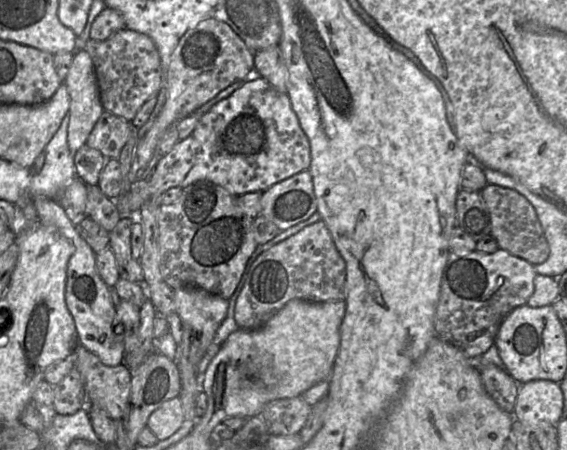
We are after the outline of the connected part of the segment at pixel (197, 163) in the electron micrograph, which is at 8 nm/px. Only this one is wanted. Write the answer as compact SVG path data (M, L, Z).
M260 77L245 82L231 96L213 105L201 116L194 131L178 141L146 179L131 184L130 190L115 202L121 218L137 217L141 220L141 207L148 201L159 200L172 187L185 188L196 181L208 180L240 196L263 192L278 182L309 170L310 164L310 143L288 94L279 92Z

